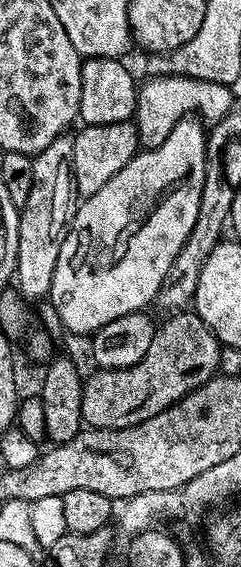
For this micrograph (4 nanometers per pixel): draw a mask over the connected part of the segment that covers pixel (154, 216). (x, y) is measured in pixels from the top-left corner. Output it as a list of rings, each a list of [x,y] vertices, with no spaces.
[[[184,119],[177,122],[174,130],[171,131],[167,139],[164,139],[159,147],[155,147],[154,149],[142,148],[131,159],[131,163],[127,163],[127,167],[123,167],[123,171],[119,171],[119,175],[107,179],[107,183],[103,183],[103,187],[99,187],[99,191],[95,191],[95,195],[84,198],[76,206],[69,227],[69,234],[63,239],[63,247],[59,251],[59,263],[55,263],[55,275],[51,279],[51,287],[49,288],[47,298],[48,304],[53,304],[53,309],[57,312],[58,319],[71,332],[93,335],[97,330],[111,323],[112,320],[119,319],[120,316],[127,315],[128,313],[142,312],[146,308],[144,305],[148,301],[150,304],[156,298],[157,292],[161,290],[163,279],[171,267],[171,263],[175,263],[175,255],[179,255],[183,243],[187,243],[187,235],[191,235],[191,227],[195,227],[195,215],[199,215],[199,199],[203,195],[203,183],[205,182],[206,140],[207,129],[200,120]]]

